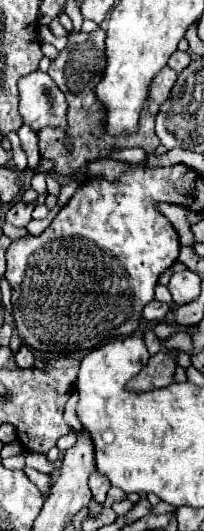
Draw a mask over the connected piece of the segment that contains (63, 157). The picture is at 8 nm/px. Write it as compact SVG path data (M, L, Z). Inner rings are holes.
M96 29L94 33L68 33L68 45L60 51L56 59L52 59L52 65L48 69L50 77L56 81L56 85L62 89L68 101L68 113L66 113L66 127L44 127L38 131L40 137L40 155L42 159L50 159L56 165L56 173L70 177L76 173L84 163L102 159L110 153L110 147L142 147L146 153L152 153L158 147L158 137L154 133L154 115L148 111L148 103L144 103L138 131L134 135L116 135L112 137L106 131L106 111L104 105L96 97L96 85L102 81L104 69L106 69L106 51L104 51L104 39L106 33ZM70 139L70 149L68 141Z

